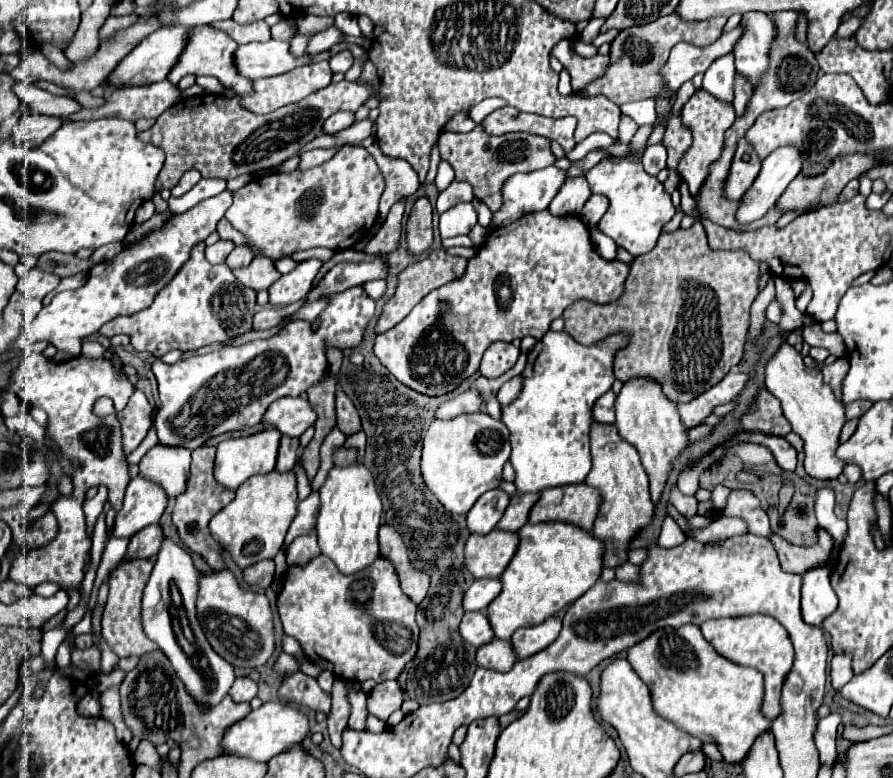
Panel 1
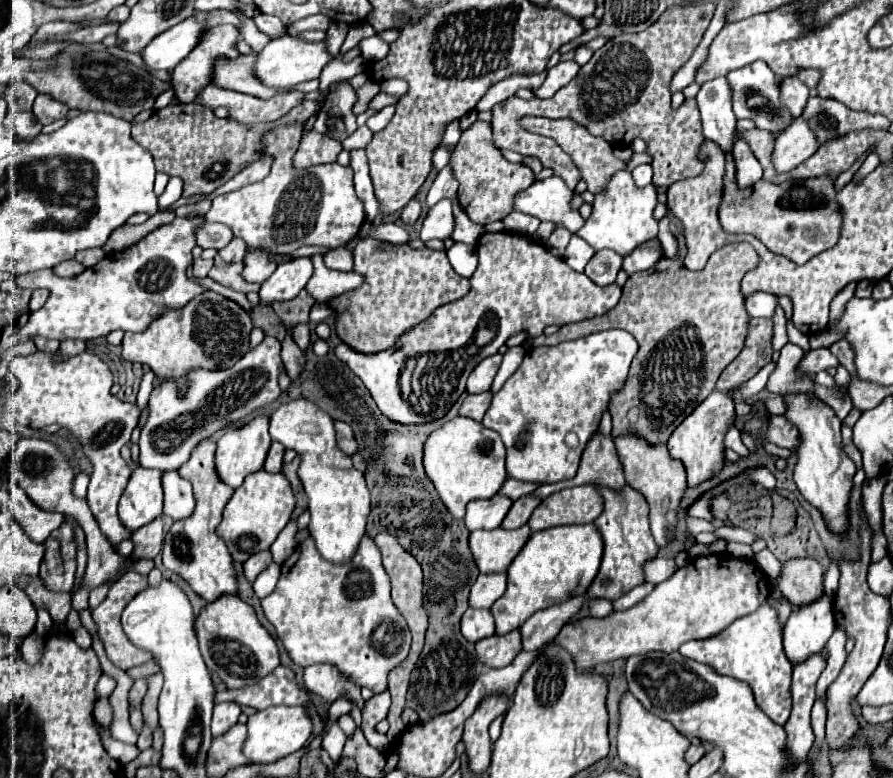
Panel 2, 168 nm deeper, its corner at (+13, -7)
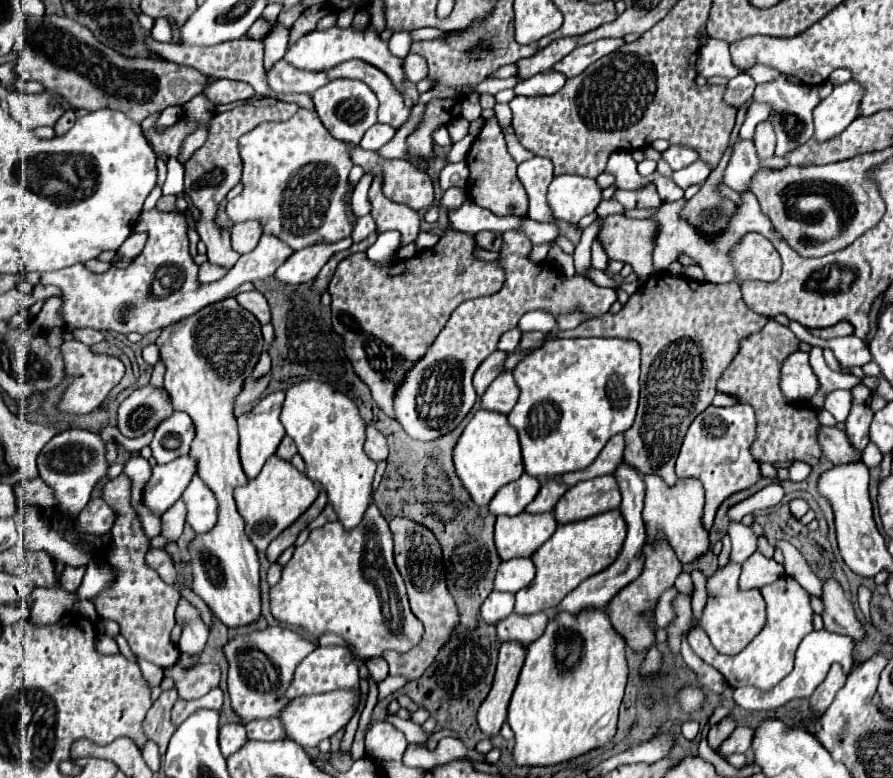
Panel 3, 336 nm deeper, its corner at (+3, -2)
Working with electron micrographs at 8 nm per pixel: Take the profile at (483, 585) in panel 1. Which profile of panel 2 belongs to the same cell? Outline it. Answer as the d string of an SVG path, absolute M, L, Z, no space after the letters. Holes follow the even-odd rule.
M506 570L494 574L480 574L470 590L470 606L490 608L506 592L506 580L508 580Z

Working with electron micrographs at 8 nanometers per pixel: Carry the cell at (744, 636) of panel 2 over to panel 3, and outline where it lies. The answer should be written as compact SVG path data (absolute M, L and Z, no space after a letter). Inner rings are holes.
M784 575L770 585L764 585L760 589L760 593L766 601L768 621L766 621L764 629L748 643L748 647L744 651L740 651L740 655L730 657L730 655L716 653L716 649L712 647L710 639L702 633L702 629L692 629L688 633L688 643L690 643L692 651L704 663L716 667L726 677L726 683L732 689L754 687L764 693L764 691L774 689L792 671L796 647L798 647L800 639L812 631L812 607L808 601L808 591L802 589L802 585L790 575Z

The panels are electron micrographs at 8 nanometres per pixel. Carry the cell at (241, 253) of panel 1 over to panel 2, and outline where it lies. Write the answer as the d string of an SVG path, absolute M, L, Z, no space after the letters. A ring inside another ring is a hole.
M232 238L218 254L226 260L226 262L242 262L244 254L246 254L246 242L242 242L242 238Z

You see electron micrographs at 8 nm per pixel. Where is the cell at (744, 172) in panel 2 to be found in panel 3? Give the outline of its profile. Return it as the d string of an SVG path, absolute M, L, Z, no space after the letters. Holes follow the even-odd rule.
M762 121L756 131L754 131L754 145L756 145L756 153L758 157L770 159L774 157L774 149L776 149L776 135L772 131L772 125L768 121Z

